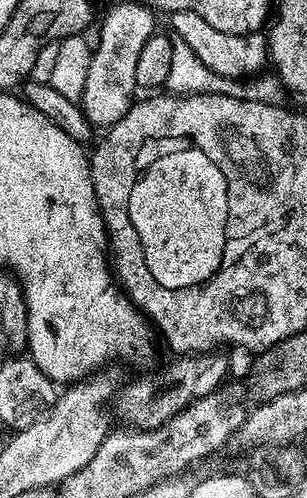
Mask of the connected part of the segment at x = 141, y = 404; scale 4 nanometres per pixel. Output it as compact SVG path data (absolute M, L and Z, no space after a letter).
M210 351L177 355L172 358L174 361L170 365L165 365L162 369L154 368L152 371L142 372L130 385L120 386L111 402L112 416L116 420L118 417L121 420L118 422L125 427L135 429L159 427L167 419L183 411L183 407L195 403L195 399L203 399L203 395L211 395L221 388L228 378L225 376L229 373L229 361L221 353L224 352Z

